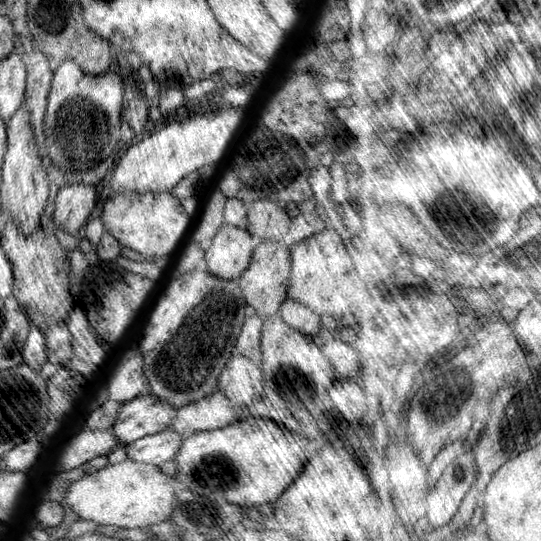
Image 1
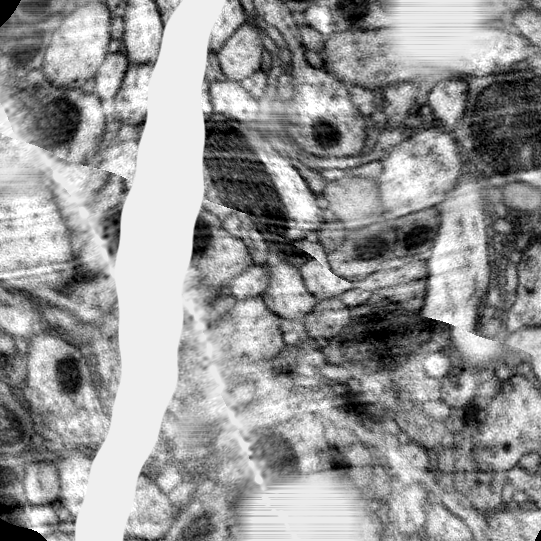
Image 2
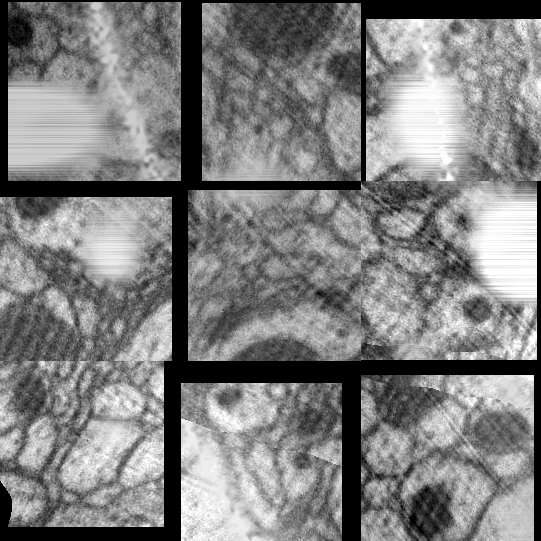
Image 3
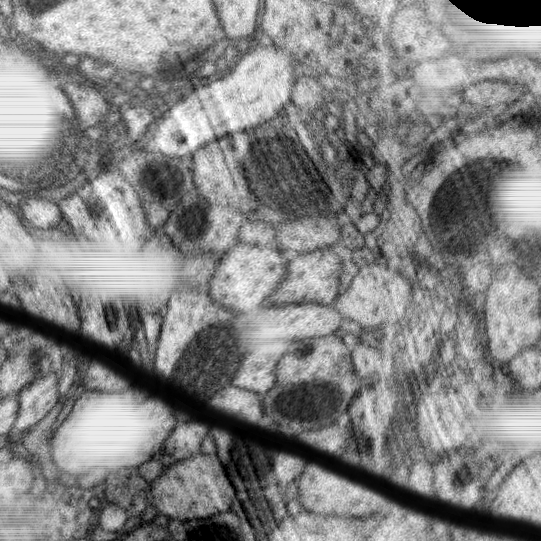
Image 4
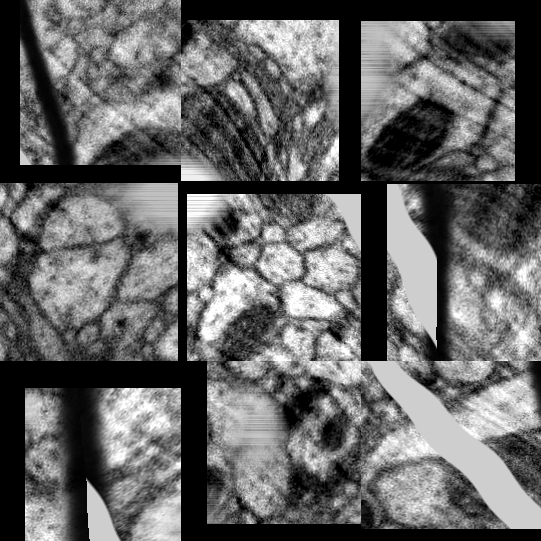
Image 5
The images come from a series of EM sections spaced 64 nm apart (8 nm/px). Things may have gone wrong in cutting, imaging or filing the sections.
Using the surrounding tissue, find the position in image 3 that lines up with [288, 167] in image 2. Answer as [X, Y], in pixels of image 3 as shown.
[530, 334]

